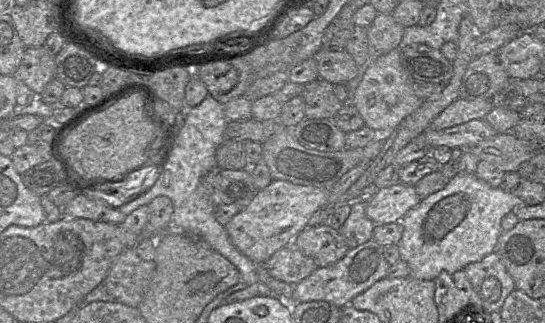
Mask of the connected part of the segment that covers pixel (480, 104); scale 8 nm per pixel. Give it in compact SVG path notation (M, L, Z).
M458 98L447 106L430 124L429 129L451 128L470 120L484 119L494 109L492 98L465 100Z

